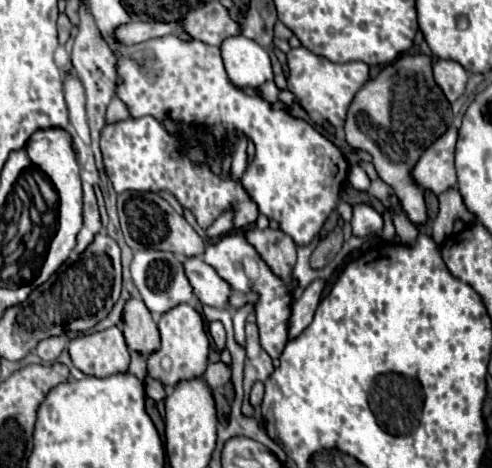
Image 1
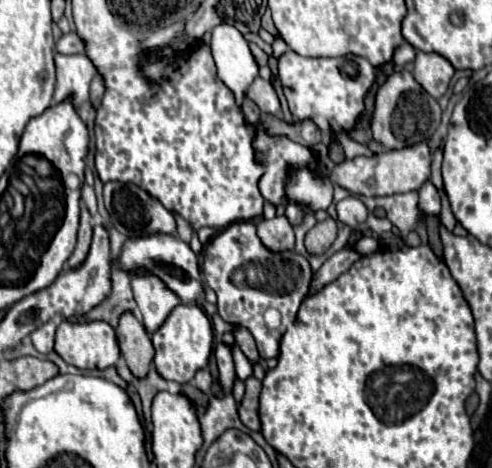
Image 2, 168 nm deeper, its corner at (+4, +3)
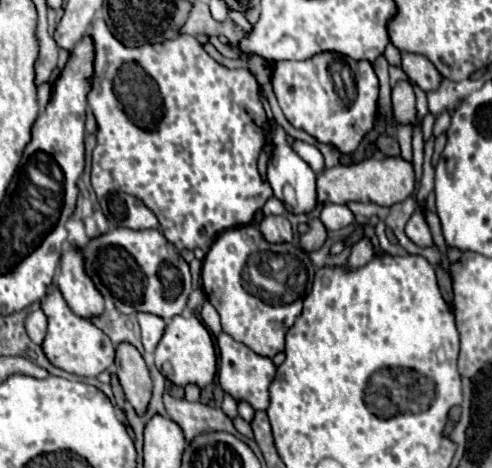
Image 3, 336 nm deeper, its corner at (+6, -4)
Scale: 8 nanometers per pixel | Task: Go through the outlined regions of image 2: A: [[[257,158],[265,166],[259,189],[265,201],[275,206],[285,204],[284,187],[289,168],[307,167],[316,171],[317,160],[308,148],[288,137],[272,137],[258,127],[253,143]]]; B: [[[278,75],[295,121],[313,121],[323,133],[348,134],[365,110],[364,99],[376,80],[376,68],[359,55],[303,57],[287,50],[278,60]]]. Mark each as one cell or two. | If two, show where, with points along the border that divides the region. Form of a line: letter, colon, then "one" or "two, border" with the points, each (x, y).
A: one
B: one

